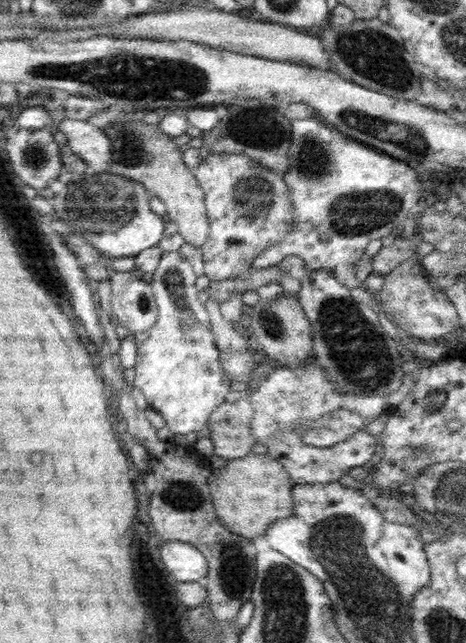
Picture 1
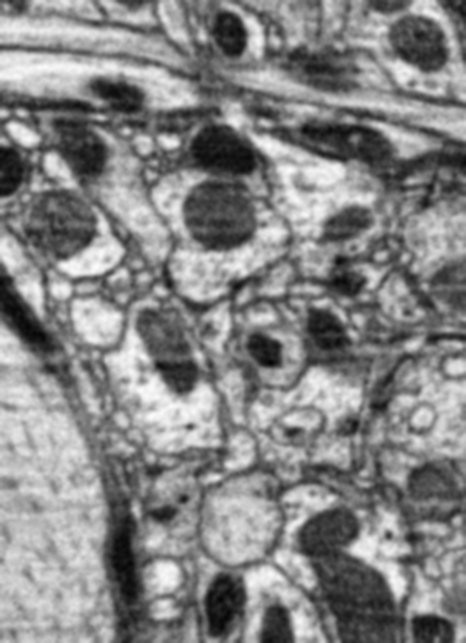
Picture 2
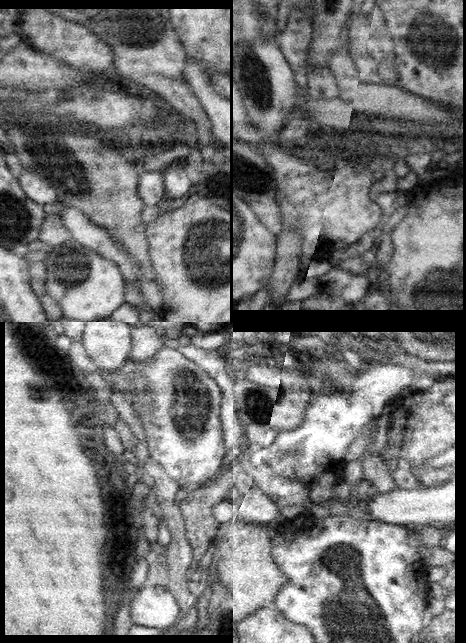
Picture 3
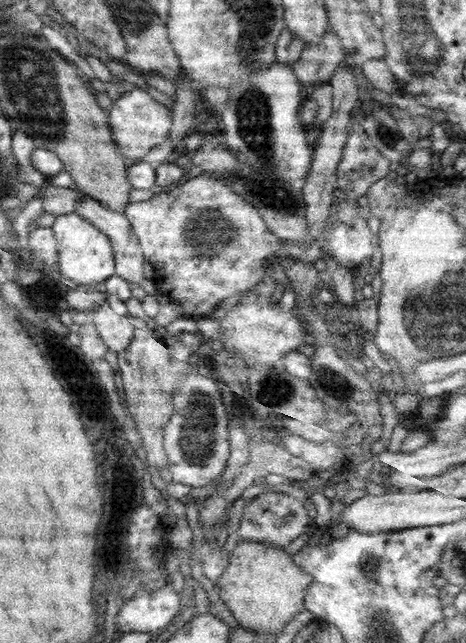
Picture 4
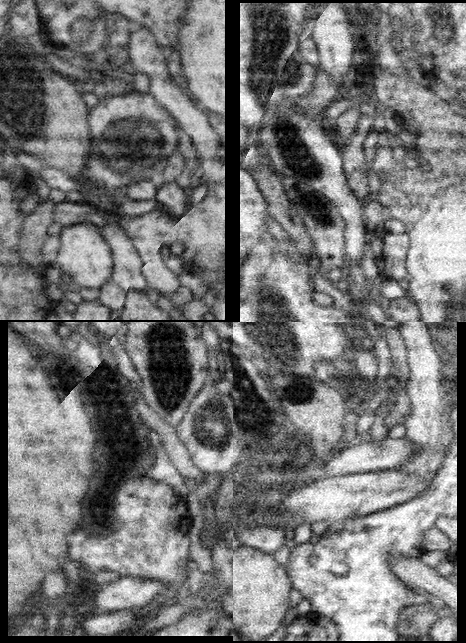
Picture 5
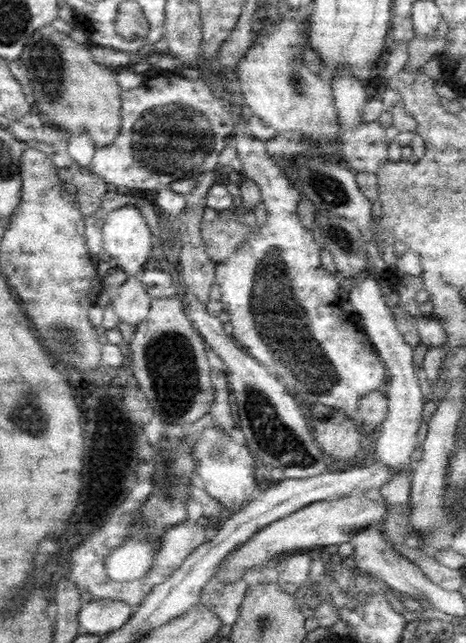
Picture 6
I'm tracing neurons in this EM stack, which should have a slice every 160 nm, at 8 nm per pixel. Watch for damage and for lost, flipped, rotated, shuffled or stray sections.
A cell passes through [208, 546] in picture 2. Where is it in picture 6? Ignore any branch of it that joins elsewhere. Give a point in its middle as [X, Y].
[270, 627]

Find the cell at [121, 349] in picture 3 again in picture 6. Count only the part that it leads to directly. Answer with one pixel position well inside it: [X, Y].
[130, 303]

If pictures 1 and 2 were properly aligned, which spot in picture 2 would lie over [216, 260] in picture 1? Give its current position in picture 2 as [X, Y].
[189, 282]

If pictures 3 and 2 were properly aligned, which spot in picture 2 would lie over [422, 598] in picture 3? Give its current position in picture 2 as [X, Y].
[422, 566]

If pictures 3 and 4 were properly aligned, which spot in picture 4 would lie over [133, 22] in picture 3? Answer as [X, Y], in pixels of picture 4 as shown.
[129, 11]

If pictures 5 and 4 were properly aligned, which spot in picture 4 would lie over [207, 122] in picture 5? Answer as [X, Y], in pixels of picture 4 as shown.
[213, 112]

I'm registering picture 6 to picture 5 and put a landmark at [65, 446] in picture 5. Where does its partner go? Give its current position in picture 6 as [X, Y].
[68, 464]

